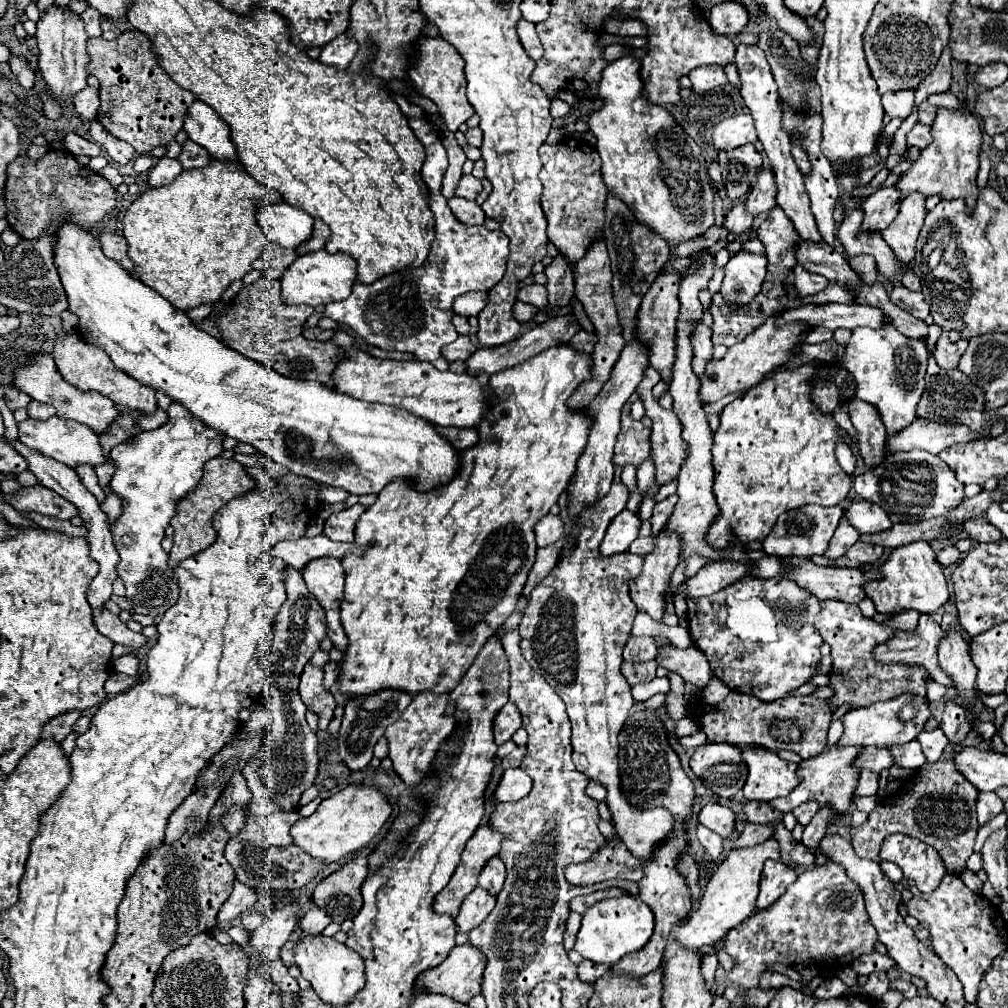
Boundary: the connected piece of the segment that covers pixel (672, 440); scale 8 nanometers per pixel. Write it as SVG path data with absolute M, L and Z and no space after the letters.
M649 366L647 372L643 374L643 380L639 382L637 390L631 395L628 403L631 405L638 400L639 394L639 400L641 400L643 406L645 406L645 416L649 416L651 422L653 422L653 426L651 426L651 452L653 452L655 470L657 470L655 480L657 480L659 484L667 484L667 482L671 482L671 480L677 478L679 468L681 468L681 464L683 464L683 460L685 460L685 456L687 456L687 444L685 444L683 438L681 438L683 428L681 428L679 418L675 416L675 412L673 412L673 410L665 410L665 408L661 408L659 402L657 402L657 398L655 398L653 392L651 392L653 386L655 386L659 380L661 380L659 374Z

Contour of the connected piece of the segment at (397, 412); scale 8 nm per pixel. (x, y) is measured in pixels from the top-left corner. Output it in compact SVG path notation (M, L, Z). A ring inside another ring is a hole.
M65 222L57 228L53 260L67 292L69 312L79 316L79 332L85 336L83 340L103 348L119 370L153 390L165 392L175 402L181 402L195 418L203 420L203 424L221 430L239 442L251 444L271 460L289 468L289 472L313 478L327 486L343 488L357 496L377 494L395 478L409 482L417 492L427 492L429 488L449 484L459 472L459 452L451 448L447 438L435 432L431 422L425 422L403 408L355 400L319 382L311 384L279 376L275 370L241 356L217 338L193 326L185 312L175 310L161 294L109 260L103 254L99 240L89 230L83 230L73 222Z

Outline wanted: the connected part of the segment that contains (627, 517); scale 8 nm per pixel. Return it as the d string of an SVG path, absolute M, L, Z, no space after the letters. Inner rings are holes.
M627 508L623 512L619 512L619 516L615 516L615 520L611 522L611 526L607 528L607 532L603 536L603 542L601 542L603 556L613 556L613 554L625 552L629 548L629 544L637 538L639 526L641 526L641 520L637 518L637 514L629 512Z

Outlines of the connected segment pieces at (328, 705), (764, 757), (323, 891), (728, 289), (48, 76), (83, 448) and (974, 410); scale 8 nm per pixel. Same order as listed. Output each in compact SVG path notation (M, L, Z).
M307 664L301 674L299 696L307 708L311 708L319 716L319 730L325 732L335 710L333 694L323 690L323 670L313 664Z
M745 748L743 760L747 762L749 776L743 786L747 800L771 802L773 798L787 796L797 784L797 764L781 760L775 752L763 748Z
M359 856L349 860L337 872L323 878L315 892L313 902L331 916L333 922L341 924L359 914L361 908L361 884L369 874L367 858Z
M739 250L735 256L729 258L725 266L721 294L733 304L747 304L759 294L765 274L767 274L765 254Z
M53 4L51 8L47 8L41 14L41 18L37 22L35 38L37 38L37 46L39 46L39 70L45 78L47 88L59 102L71 104L73 96L87 86L85 66L89 64L89 54L87 54L89 36L85 32L83 20L79 18L79 14L71 12L67 6Z
M53 416L51 420L23 420L19 426L19 442L25 444L27 448L41 452L43 456L49 456L57 462L63 462L71 468L75 468L77 464L103 464L105 456L103 450L99 446L99 438L95 432L91 432L91 428L87 428L85 424L75 424L69 420L59 420L59 416Z
M929 356L929 368L927 368L925 380L927 380L927 388L925 388L923 398L917 406L919 418L929 418L929 420L937 420L937 422L967 424L967 426L971 426L971 430L977 430L977 432L983 430L983 426L993 420L993 418L987 418L983 414L983 410L985 410L983 392L979 392L979 388L973 386L971 380L963 372L943 370L943 368L937 366L935 358Z

